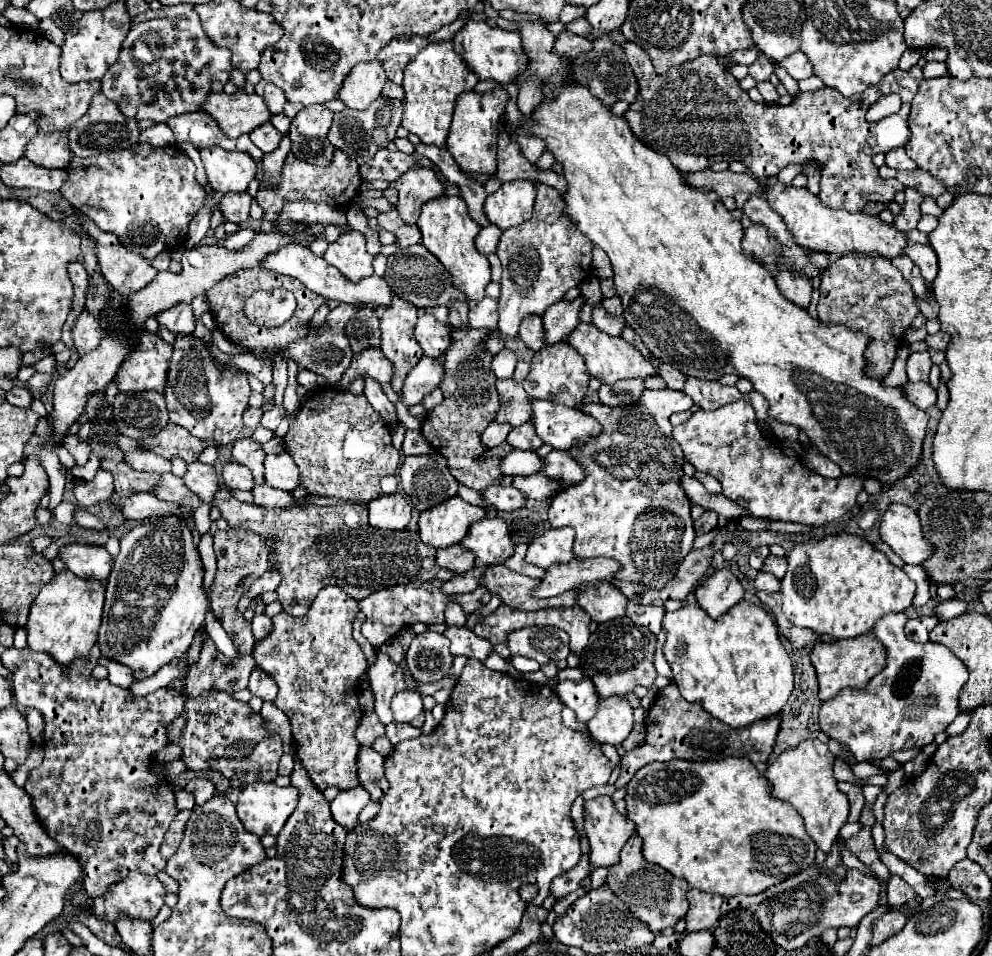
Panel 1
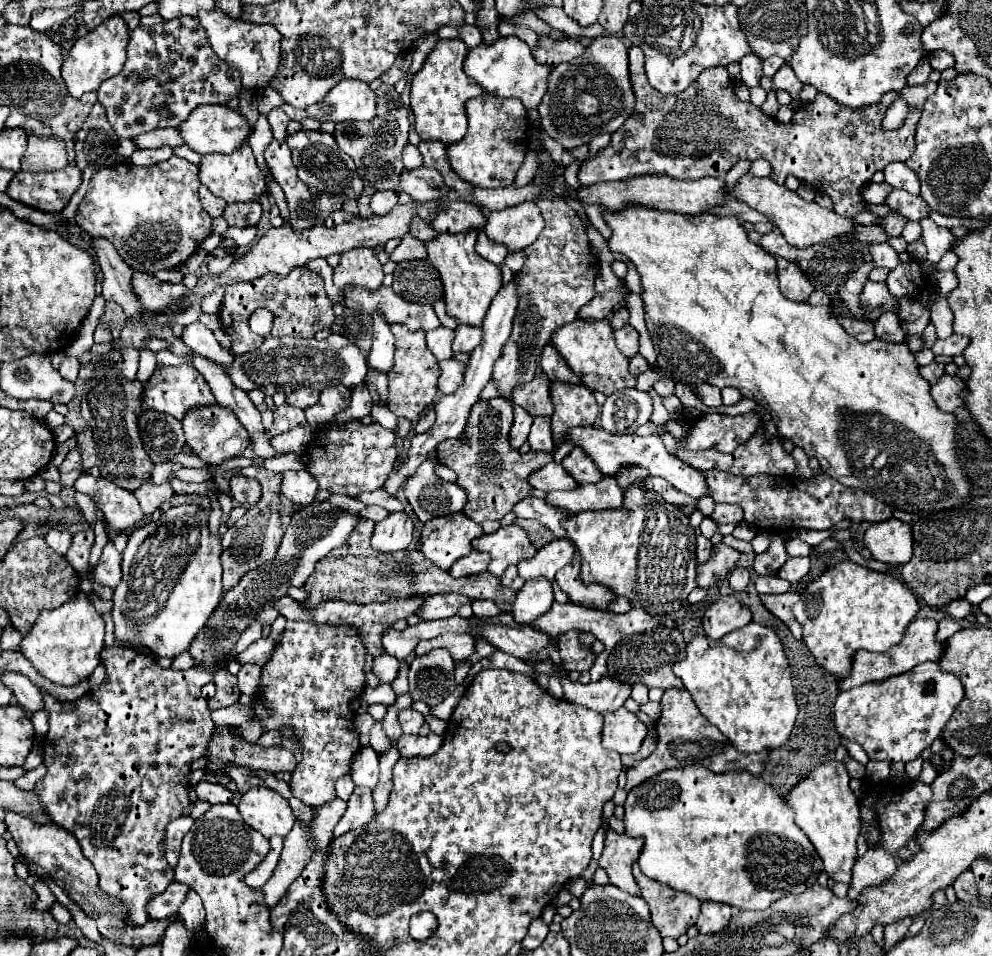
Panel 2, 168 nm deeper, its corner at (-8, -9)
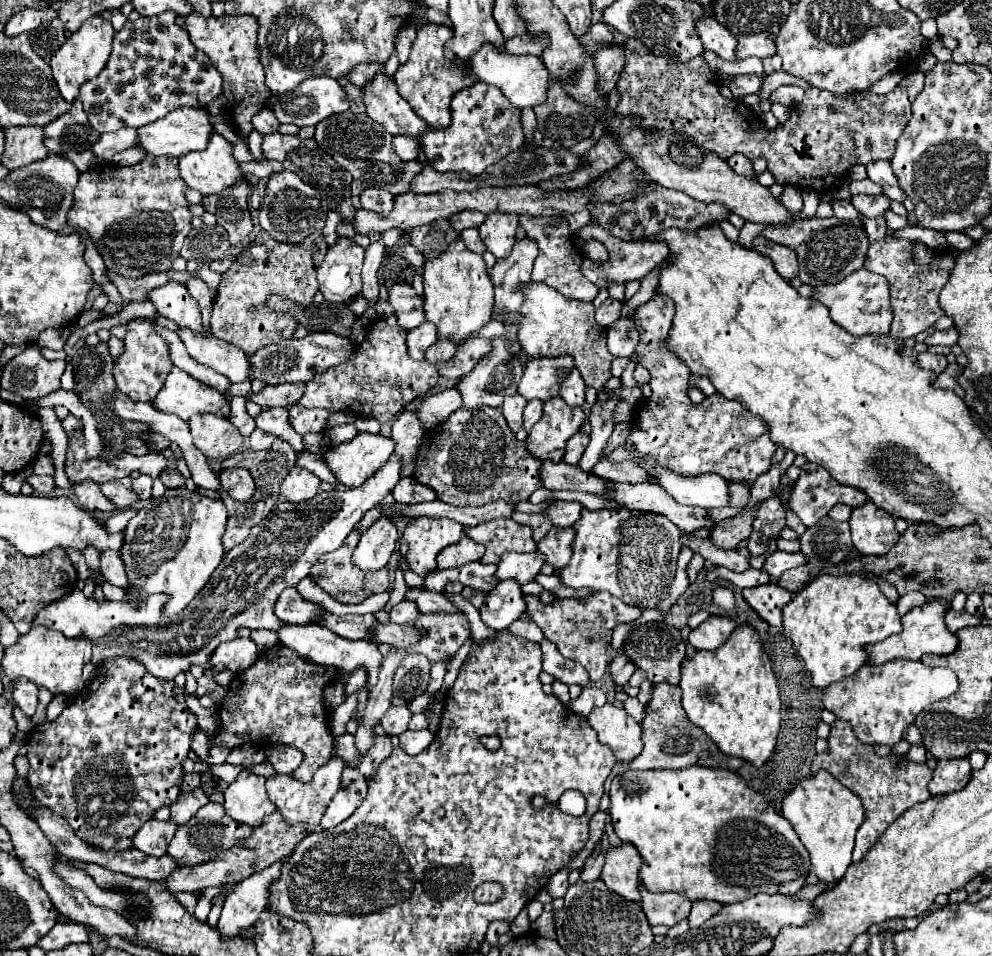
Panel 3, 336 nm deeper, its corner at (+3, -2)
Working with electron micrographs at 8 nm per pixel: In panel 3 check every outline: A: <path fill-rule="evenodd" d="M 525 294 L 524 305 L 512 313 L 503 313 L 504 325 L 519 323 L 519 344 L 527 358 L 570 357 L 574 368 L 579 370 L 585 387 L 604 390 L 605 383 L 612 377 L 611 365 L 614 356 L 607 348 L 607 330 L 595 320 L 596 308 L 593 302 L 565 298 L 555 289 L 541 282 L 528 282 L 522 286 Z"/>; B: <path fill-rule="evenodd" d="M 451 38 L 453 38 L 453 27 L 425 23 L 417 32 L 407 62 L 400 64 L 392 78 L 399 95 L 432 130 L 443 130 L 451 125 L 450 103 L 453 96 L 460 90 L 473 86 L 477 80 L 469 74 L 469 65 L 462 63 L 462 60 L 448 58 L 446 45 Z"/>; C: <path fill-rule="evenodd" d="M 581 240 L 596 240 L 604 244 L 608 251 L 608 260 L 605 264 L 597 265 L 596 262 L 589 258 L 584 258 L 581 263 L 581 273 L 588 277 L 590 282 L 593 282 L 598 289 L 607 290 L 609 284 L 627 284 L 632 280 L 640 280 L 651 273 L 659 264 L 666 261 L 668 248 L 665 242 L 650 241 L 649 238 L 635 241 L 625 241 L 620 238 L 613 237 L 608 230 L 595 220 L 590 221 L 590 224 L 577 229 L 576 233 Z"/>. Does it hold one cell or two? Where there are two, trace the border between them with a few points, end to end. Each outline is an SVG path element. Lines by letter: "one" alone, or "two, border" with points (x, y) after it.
A: one
B: one
C: one

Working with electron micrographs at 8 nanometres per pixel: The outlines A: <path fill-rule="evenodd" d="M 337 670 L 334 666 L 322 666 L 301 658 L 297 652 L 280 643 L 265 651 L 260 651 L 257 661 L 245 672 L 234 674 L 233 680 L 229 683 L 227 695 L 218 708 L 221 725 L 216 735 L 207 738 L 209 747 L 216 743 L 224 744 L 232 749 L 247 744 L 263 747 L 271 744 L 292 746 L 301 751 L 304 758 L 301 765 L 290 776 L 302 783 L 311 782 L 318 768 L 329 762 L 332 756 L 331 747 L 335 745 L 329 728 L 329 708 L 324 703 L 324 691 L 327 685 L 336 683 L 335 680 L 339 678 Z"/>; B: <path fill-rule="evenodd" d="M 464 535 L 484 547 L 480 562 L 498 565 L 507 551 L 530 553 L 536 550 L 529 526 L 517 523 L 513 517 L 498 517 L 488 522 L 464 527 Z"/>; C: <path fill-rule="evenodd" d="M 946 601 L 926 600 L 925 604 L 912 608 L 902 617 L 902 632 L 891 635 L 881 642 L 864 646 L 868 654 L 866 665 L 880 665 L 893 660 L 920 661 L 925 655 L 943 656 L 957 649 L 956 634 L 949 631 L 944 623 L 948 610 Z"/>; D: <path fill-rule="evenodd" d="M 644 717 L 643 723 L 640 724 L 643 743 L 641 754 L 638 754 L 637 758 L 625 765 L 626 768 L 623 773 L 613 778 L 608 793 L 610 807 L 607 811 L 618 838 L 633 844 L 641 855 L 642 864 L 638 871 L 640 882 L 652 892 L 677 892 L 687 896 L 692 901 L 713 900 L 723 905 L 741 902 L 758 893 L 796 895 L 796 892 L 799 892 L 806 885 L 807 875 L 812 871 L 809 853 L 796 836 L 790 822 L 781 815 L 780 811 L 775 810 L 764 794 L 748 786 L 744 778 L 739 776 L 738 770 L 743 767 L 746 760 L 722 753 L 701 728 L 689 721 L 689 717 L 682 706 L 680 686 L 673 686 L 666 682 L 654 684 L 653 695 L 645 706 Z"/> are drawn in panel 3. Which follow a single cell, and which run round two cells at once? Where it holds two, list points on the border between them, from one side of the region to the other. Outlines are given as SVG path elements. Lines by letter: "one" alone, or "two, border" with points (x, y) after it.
A: one
B: one
C: one
D: two, border (625, 768), (682, 768), (695, 764), (723, 767), (737, 771)

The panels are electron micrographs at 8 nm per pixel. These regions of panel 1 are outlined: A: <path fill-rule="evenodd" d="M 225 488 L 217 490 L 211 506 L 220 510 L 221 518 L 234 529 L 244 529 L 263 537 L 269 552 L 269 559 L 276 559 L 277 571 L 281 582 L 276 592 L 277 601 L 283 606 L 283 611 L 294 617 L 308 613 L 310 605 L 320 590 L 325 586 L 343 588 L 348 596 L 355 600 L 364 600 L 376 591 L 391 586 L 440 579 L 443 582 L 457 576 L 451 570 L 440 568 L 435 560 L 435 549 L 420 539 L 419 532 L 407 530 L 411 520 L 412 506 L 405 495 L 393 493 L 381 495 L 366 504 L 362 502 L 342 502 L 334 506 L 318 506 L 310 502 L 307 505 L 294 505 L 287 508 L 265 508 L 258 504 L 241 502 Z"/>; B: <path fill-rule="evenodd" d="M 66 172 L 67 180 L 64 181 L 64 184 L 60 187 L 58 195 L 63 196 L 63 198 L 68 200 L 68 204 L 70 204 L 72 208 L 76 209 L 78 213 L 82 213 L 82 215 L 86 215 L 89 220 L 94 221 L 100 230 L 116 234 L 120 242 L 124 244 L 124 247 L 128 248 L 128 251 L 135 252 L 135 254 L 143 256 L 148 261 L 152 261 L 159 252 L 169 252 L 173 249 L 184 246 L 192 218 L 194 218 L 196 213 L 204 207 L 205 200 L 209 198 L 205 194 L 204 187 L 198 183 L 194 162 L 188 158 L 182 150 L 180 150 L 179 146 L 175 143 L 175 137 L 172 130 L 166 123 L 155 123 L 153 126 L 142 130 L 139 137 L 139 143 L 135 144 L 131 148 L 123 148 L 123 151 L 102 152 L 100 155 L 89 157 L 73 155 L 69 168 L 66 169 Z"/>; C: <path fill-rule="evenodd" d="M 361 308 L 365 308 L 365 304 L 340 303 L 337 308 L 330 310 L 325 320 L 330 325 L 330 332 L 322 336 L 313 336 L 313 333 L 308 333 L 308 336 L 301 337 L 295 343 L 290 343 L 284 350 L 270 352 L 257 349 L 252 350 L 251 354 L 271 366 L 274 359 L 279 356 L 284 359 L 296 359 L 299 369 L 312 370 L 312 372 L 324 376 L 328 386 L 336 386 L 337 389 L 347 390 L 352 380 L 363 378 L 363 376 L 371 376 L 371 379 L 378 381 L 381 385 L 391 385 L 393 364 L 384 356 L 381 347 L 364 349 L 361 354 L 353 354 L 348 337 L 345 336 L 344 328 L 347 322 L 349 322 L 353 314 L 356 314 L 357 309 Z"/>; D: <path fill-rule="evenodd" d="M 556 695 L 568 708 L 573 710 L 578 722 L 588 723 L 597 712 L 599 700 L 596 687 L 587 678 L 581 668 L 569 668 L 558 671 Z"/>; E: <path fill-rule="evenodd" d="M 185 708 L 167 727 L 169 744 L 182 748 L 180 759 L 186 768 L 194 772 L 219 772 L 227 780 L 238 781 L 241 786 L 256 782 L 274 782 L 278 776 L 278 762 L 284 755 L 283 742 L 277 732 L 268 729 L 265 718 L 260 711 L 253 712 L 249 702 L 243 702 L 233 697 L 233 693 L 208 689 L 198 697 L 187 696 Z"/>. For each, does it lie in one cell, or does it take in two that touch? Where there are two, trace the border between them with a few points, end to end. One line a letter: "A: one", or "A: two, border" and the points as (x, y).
A: two, border (368, 508), (368, 522), (373, 527), (393, 530), (406, 529)
B: two, border (138, 143), (147, 142), (153, 146), (175, 144)
C: two, border (354, 354), (346, 370), (336, 385)
D: two, border (585, 676), (580, 681), (560, 680), (558, 682)
E: one

